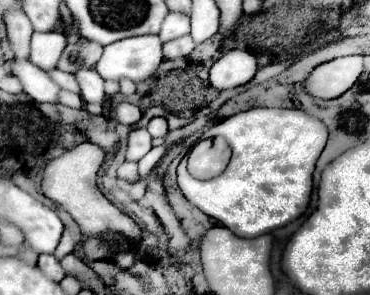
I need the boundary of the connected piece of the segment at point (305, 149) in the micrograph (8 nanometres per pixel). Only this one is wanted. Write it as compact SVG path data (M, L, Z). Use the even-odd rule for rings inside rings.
M251 108L203 132L203 138L223 136L233 148L227 170L213 180L197 180L187 172L187 160L177 168L183 196L203 214L229 228L239 238L255 238L297 220L309 206L313 170L327 142L327 128L303 110Z

